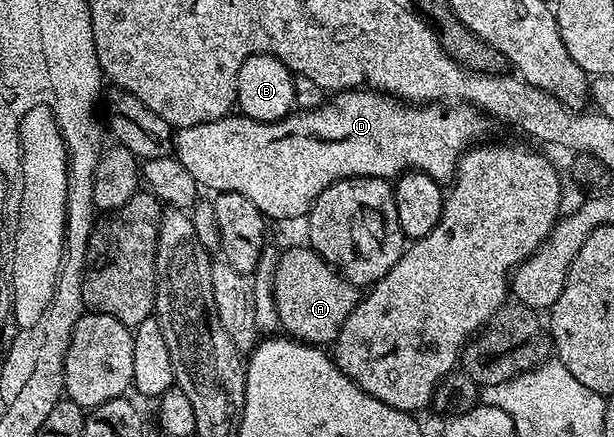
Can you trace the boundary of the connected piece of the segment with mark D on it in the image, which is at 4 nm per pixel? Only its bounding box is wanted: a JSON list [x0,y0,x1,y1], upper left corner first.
[174,88,490,222]

